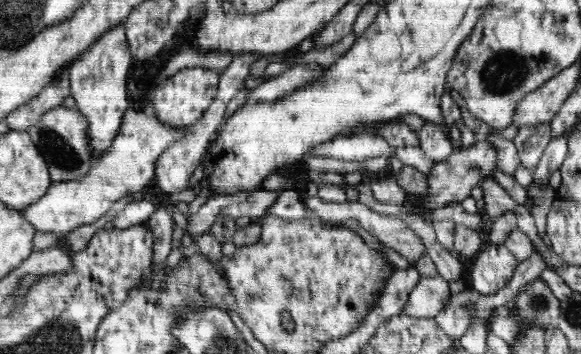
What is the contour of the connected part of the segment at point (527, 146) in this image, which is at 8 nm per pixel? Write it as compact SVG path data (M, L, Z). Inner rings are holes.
M550 123L527 126L518 131L513 142L522 166L533 170L539 165L552 139L550 133Z

